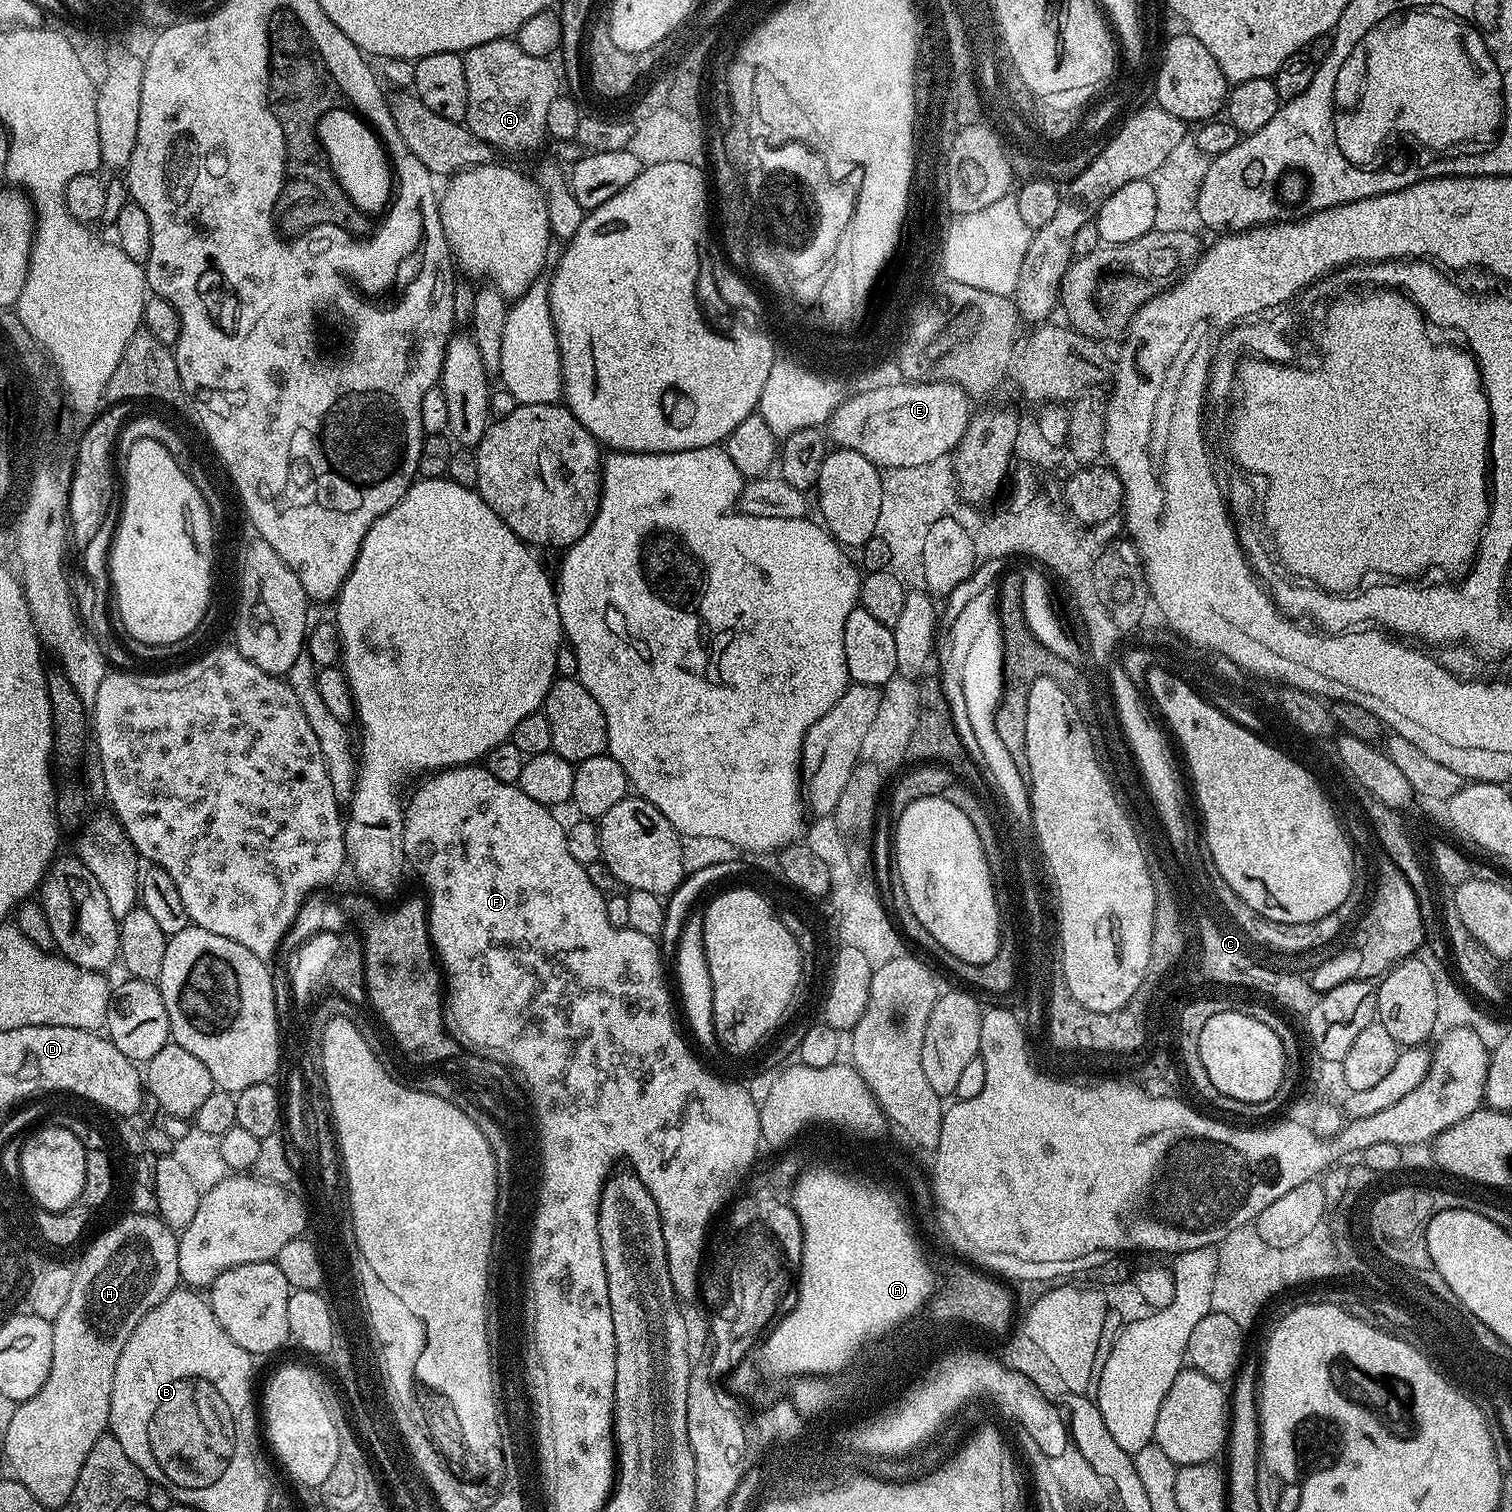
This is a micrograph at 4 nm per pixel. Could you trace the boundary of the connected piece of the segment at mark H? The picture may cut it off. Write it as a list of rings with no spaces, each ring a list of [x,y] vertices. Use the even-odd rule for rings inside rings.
[[[127,1215],[122,1217],[117,1224],[110,1225],[100,1237],[96,1236],[83,1249],[85,1251],[84,1257],[81,1258],[80,1265],[75,1265],[72,1274],[70,1298],[66,1298],[66,1306],[62,1306],[62,1314],[58,1314],[56,1319],[52,1321],[54,1358],[50,1362],[50,1374],[46,1378],[46,1386],[42,1386],[42,1390],[38,1390],[38,1394],[34,1394],[34,1398],[17,1403],[17,1410],[14,1411],[14,1418],[11,1419],[10,1426],[7,1426],[2,1432],[4,1456],[8,1459],[9,1466],[12,1467],[11,1475],[24,1484],[26,1490],[30,1490],[30,1494],[34,1494],[34,1498],[38,1498],[38,1502],[42,1502],[45,1510],[59,1510],[66,1502],[66,1498],[70,1498],[70,1494],[74,1490],[74,1482],[78,1482],[82,1462],[86,1462],[86,1454],[90,1454],[90,1446],[94,1446],[94,1442],[98,1442],[98,1438],[105,1435],[108,1428],[108,1415],[110,1414],[110,1390],[114,1386],[114,1370],[118,1366],[118,1354],[122,1354],[122,1346],[126,1346],[126,1342],[130,1338],[130,1334],[134,1334],[138,1322],[142,1322],[142,1318],[146,1318],[146,1314],[150,1310],[154,1310],[154,1306],[158,1306],[158,1302],[162,1302],[162,1298],[175,1292],[181,1283],[180,1271],[178,1270],[177,1233],[169,1228],[159,1215]]]

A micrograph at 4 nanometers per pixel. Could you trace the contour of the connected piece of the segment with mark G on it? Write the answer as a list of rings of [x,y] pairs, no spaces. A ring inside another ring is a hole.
[[[512,38],[482,42],[469,48],[463,57],[468,91],[467,128],[492,149],[501,148],[504,152],[528,152],[546,140],[546,113],[562,88],[557,69],[552,69],[553,61],[526,54]]]

